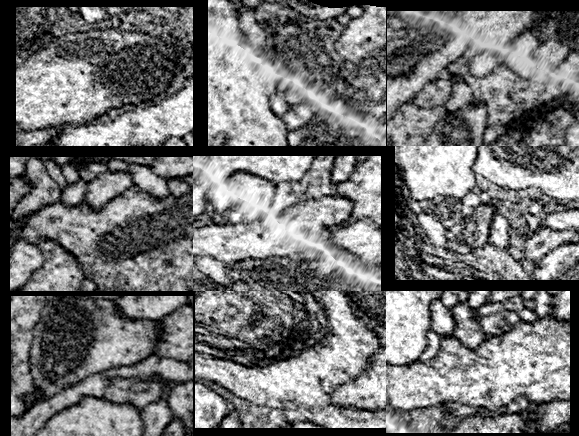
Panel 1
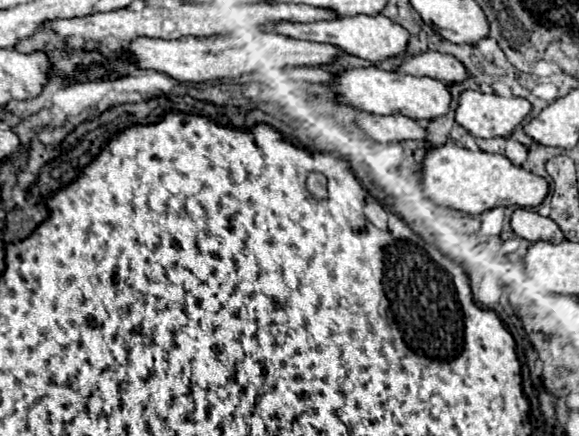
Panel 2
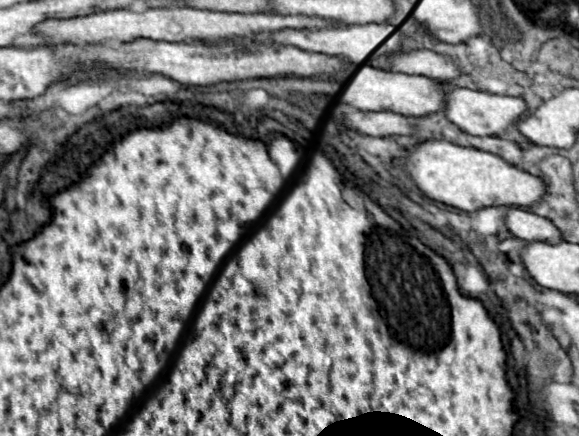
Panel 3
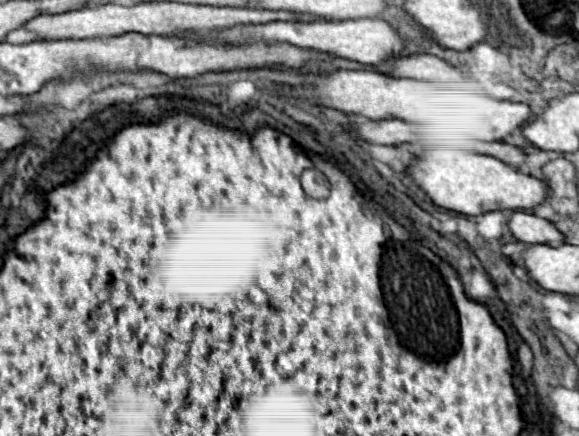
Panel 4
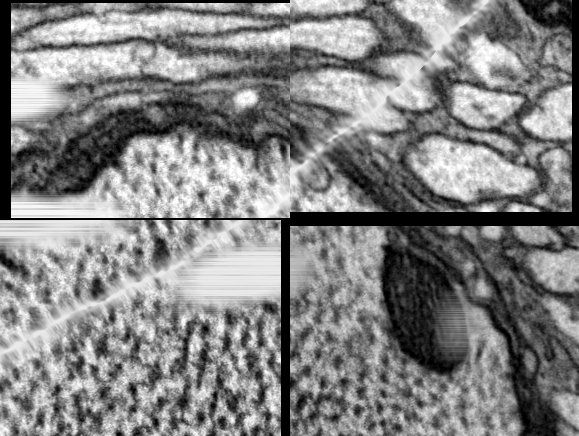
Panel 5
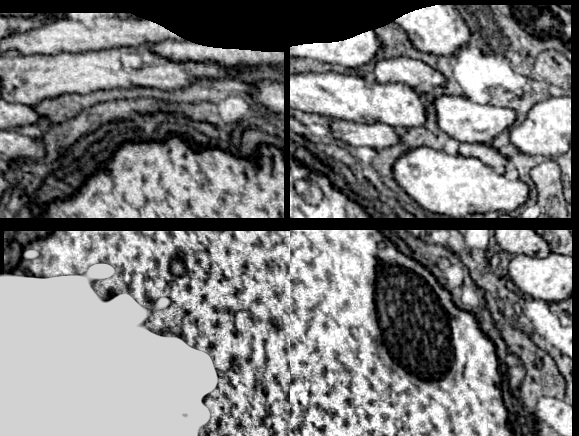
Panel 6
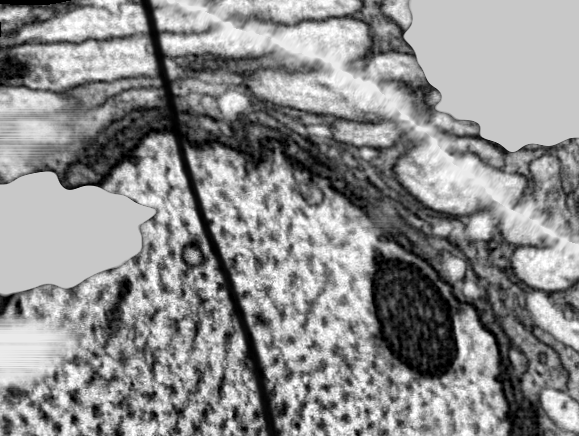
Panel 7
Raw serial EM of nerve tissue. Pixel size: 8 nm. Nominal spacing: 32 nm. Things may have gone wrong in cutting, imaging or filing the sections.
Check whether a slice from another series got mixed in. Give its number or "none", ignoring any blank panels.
1

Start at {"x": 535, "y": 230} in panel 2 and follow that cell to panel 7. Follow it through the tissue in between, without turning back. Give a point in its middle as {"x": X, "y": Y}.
{"x": 523, "y": 229}

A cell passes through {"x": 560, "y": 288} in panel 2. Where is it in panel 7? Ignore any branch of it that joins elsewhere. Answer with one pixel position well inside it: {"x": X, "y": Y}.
{"x": 550, "y": 270}

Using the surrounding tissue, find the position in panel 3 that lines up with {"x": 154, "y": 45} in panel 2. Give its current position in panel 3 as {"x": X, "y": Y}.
{"x": 159, "y": 47}

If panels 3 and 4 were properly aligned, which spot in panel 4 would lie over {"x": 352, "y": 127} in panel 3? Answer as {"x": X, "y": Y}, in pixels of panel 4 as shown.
{"x": 366, "y": 137}

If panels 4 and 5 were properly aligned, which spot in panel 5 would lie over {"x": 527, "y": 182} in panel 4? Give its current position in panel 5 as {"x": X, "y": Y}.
{"x": 525, "y": 172}

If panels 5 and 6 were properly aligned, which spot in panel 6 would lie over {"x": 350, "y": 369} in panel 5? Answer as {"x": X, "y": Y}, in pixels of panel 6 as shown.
{"x": 338, "y": 378}

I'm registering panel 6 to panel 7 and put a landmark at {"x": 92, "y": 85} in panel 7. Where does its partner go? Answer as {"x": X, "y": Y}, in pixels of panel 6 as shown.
{"x": 68, "y": 98}

